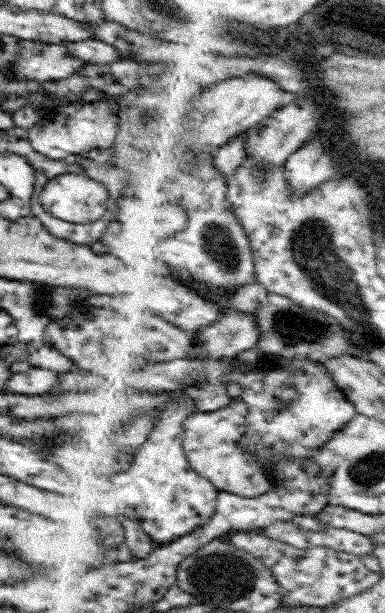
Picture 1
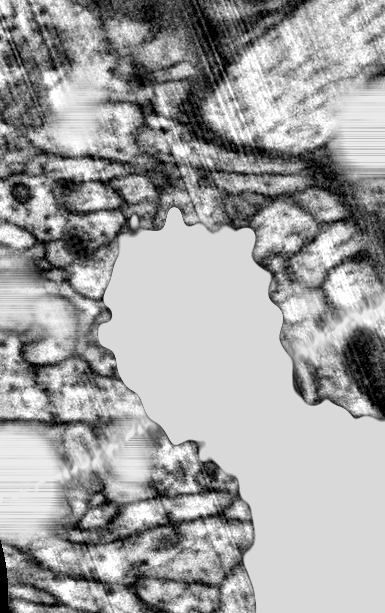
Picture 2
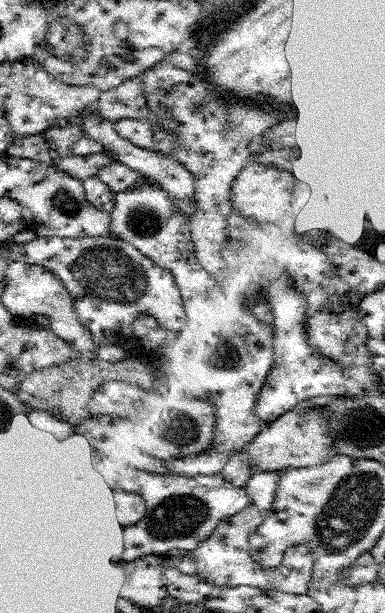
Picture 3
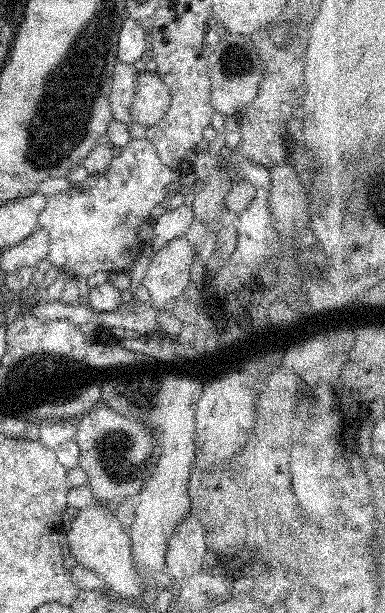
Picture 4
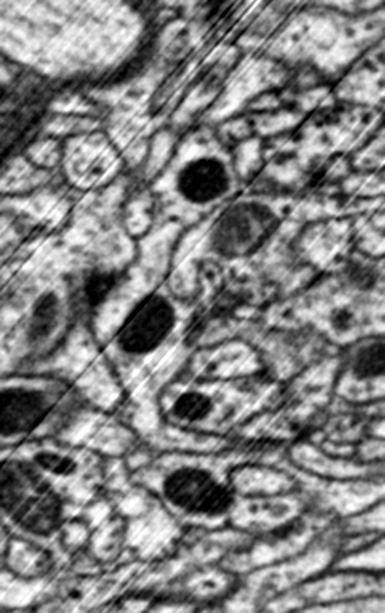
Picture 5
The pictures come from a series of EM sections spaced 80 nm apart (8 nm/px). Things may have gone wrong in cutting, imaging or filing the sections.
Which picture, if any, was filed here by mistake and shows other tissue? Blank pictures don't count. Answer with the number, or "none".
4

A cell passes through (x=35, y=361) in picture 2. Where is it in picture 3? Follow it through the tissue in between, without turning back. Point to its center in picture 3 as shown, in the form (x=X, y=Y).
(x=31, y=288)

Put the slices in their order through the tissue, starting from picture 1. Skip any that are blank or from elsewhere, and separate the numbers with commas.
1, 2, 5, 3

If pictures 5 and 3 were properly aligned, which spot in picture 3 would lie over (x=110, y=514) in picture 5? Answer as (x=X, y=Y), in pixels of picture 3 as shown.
(x=265, y=535)

